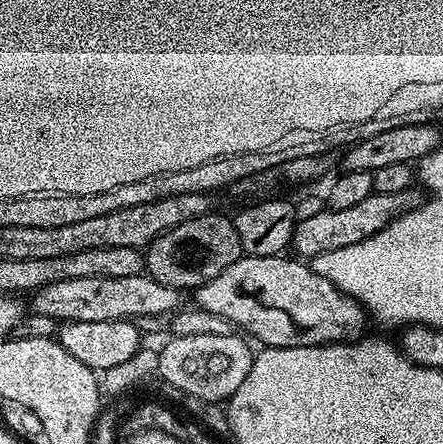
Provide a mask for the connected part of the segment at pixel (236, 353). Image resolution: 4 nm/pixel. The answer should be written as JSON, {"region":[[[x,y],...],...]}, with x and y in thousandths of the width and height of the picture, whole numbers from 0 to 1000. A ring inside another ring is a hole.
{"region":[[[537,750],[517,757],[386,757],[377,764],[379,770],[359,788],[354,842],[391,876],[406,878],[406,890],[501,908],[519,899],[521,887],[544,874],[544,856],[562,847],[571,788],[558,782],[560,764]]]}

